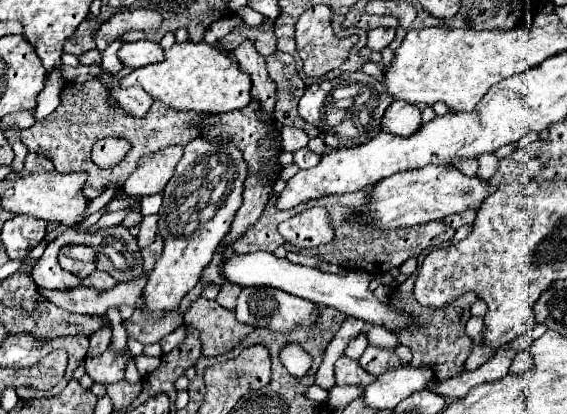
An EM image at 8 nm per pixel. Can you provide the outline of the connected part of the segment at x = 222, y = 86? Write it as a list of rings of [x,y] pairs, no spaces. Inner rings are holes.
[[[183,42],[165,50],[165,60],[161,64],[151,64],[133,70],[119,82],[121,86],[141,86],[155,100],[161,100],[173,110],[219,114],[231,112],[247,106],[251,102],[251,80],[239,70],[231,56],[221,54],[215,46],[205,42]]]

